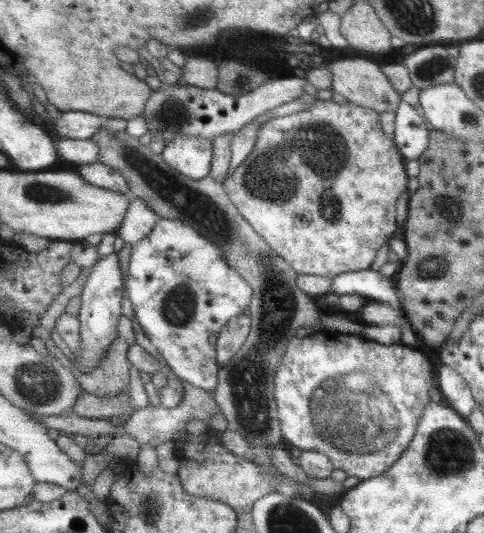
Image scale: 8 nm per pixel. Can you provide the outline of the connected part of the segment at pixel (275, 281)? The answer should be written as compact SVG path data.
M102 118L99 128L89 137L98 148L97 159L104 165L113 167L120 175L124 176L132 197L139 197L147 206L160 218L178 220L193 227L200 236L206 237L212 245L220 247L226 263L233 267L244 281L252 288L252 297L248 304L251 324L249 332L240 349L226 363L219 366L217 371L217 384L211 389L210 394L216 402L219 411L227 421L228 430L234 430L244 437L248 442L248 447L252 449L254 463L268 467L268 479L271 491L276 492L278 471L270 464L270 449L274 445L283 442L279 428L277 405L274 399L273 379L276 368L282 359L284 349L288 340L296 335L300 327L322 327L320 311L316 307L313 297L306 295L296 287L295 277L298 275L289 263L286 263L270 246L258 236L252 226L240 215L240 212L230 203L227 193L220 182L206 175L199 180L193 180L186 176L181 176L175 169L164 163L161 155L153 154L149 146L143 146L138 142L138 138L128 135L124 130L111 133L106 128L106 119Z

